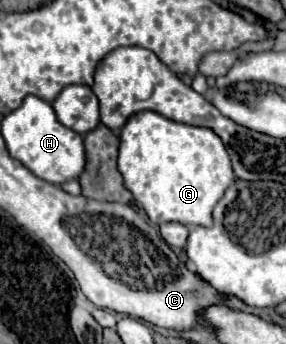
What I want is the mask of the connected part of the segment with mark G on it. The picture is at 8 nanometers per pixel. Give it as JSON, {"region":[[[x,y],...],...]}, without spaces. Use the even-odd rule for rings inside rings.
{"region":[[[140,111],[128,119],[128,123],[120,131],[120,155],[118,169],[124,177],[126,189],[134,195],[134,199],[144,207],[150,221],[154,225],[162,225],[168,221],[182,223],[186,227],[192,225],[212,225],[212,209],[222,199],[224,191],[234,183],[234,171],[228,157],[228,151],[222,139],[208,127],[194,127],[186,123],[178,123],[166,119],[154,111]]]}

